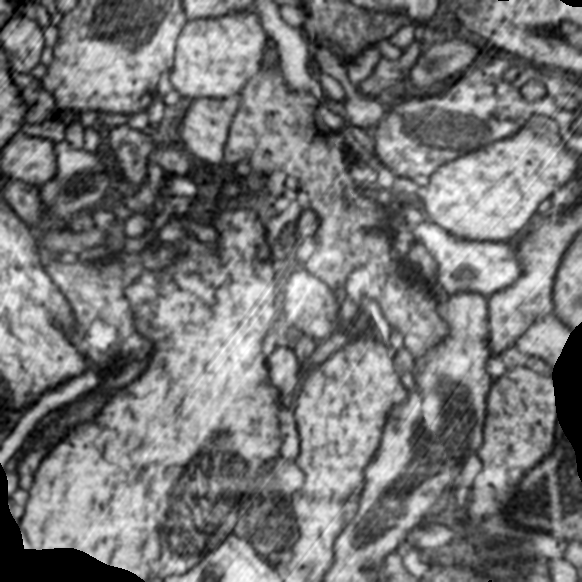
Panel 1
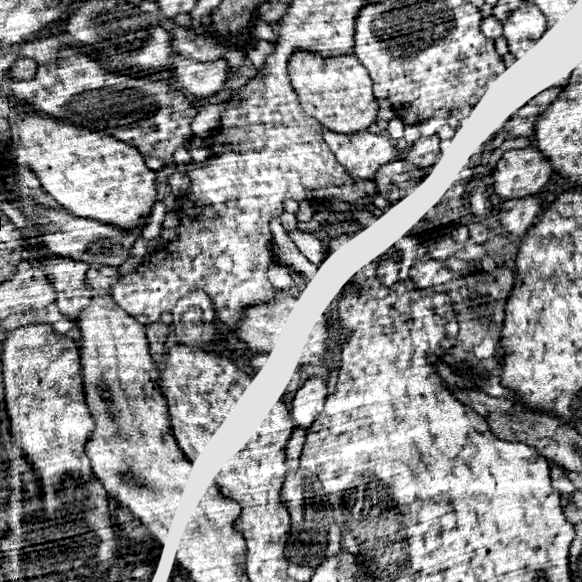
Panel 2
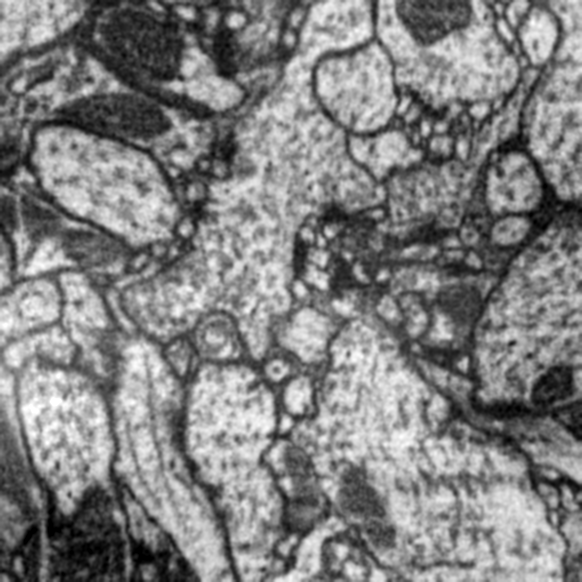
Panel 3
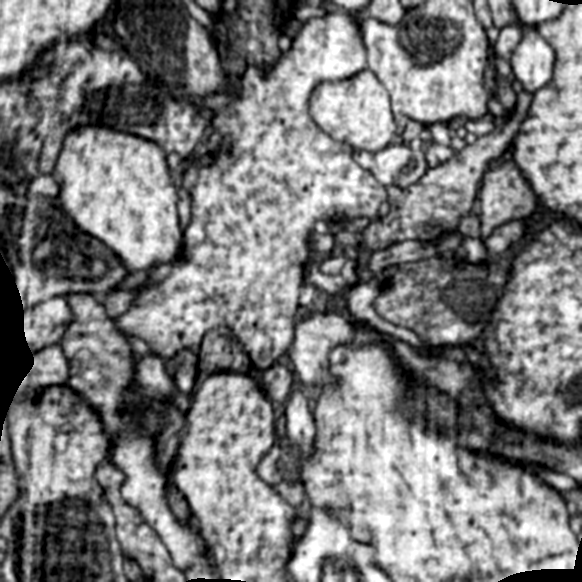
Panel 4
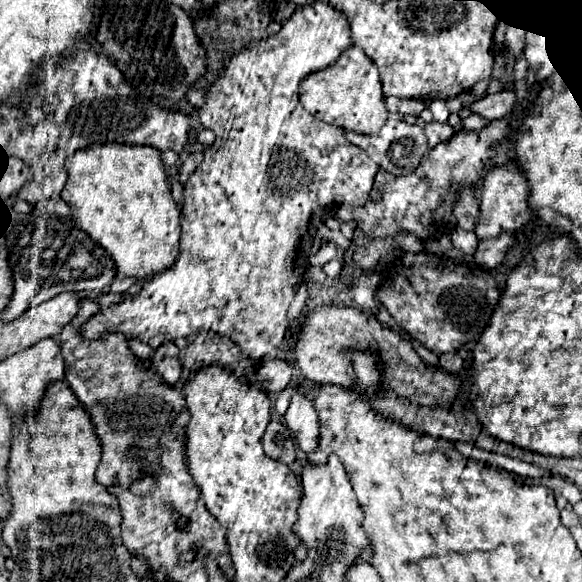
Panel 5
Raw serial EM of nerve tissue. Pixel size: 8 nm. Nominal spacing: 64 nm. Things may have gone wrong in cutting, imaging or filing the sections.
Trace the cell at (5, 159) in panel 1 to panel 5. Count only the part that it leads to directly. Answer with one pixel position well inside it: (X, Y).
(504, 205)

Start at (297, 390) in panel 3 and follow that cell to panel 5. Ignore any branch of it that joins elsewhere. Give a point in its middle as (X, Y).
(301, 416)

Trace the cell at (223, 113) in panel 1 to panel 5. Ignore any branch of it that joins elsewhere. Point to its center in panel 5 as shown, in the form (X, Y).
(398, 150)

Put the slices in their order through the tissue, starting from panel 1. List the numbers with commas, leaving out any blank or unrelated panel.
1, 2, 3, 4, 5

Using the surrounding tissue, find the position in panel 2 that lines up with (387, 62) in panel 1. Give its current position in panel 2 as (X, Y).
(184, 26)

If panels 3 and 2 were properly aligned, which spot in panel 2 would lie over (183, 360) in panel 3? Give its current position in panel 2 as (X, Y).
(159, 345)

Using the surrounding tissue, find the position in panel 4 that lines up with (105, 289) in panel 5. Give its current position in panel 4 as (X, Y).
(105, 291)

